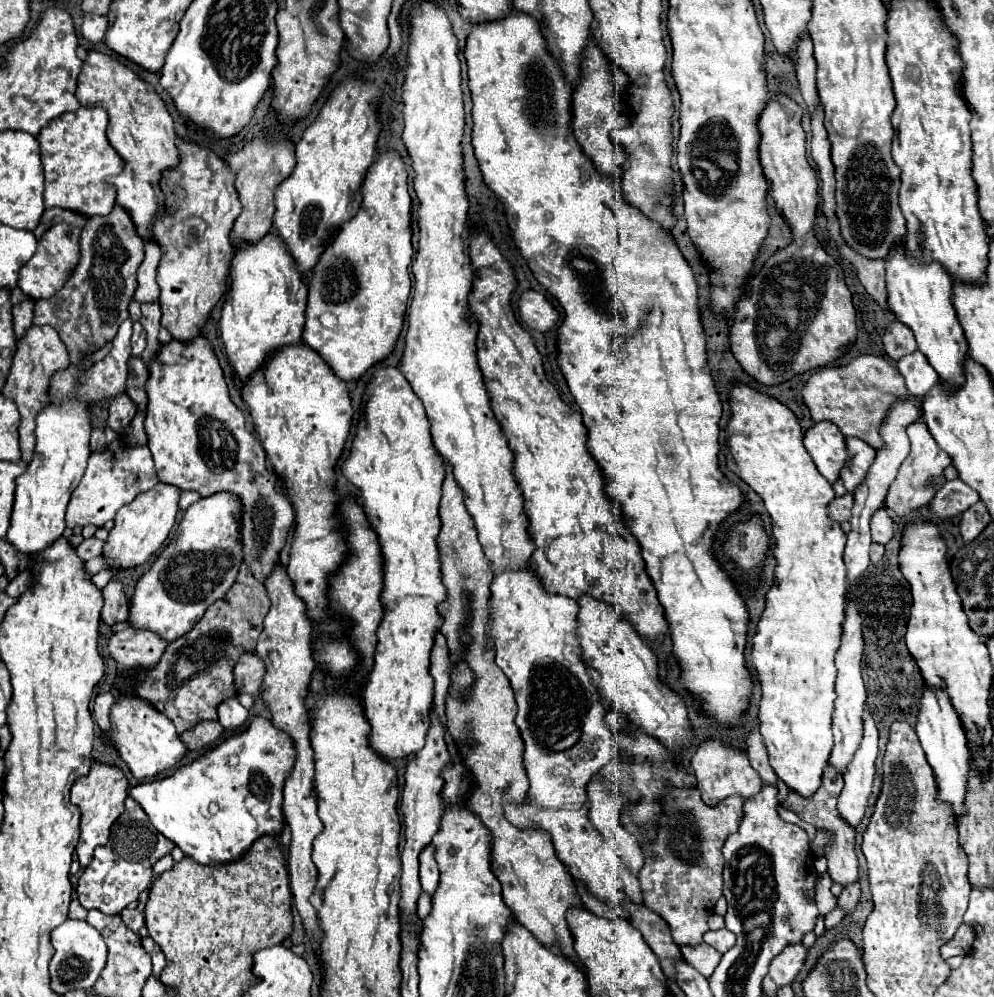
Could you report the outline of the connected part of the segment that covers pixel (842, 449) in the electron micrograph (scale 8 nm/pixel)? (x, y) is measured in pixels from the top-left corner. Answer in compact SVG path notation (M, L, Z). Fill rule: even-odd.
M814 422L806 430L804 446L820 474L834 484L846 460L846 444L838 426L834 422Z

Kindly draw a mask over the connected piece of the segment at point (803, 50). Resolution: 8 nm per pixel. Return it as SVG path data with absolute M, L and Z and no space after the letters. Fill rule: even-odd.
M804 32L798 40L796 76L798 76L798 82L800 82L802 98L804 98L804 102L808 104L808 108L812 112L818 92L816 92L816 60L814 60L814 54L812 54L812 40L810 40L808 32Z

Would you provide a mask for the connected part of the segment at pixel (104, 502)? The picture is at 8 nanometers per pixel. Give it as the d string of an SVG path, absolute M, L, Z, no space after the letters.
M118 436L116 440L106 444L104 450L92 452L84 478L72 492L68 512L66 512L66 526L68 528L74 528L76 524L104 526L108 520L114 520L116 512L124 504L132 502L140 492L150 490L156 484L158 484L158 478L156 478L152 454L148 454L148 444L124 446L124 450L122 450L122 438Z

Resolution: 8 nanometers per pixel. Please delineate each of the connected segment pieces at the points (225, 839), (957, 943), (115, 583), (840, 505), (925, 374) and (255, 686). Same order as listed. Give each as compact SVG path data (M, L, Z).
M256 716L250 726L240 734L232 734L218 746L206 750L194 762L178 768L174 774L162 780L144 782L130 790L130 796L144 808L152 826L170 838L182 852L194 858L198 864L224 864L240 858L252 844L264 834L280 834L284 816L284 778L288 778L292 762L296 762L296 750L292 750L292 738L284 730L276 730L270 718Z
M962 924L962 926L958 928L958 934L940 948L940 954L942 954L944 960L948 960L950 956L966 954L966 952L970 950L972 942L974 942L974 932L972 932L966 924Z
M110 580L104 586L104 608L102 608L102 622L112 626L116 622L128 620L130 614L130 600L124 594L124 584L120 580Z
M844 494L844 496L840 496L840 498L834 498L834 500L828 504L828 514L830 514L830 518L836 520L836 522L846 522L846 520L850 520L852 504L854 504L852 494Z
M920 350L900 358L898 370L904 376L908 390L918 398L922 398L940 380L940 376L936 374L936 370L928 362L928 358L924 358L924 354L920 354Z
M244 652L238 660L238 664L234 666L236 690L256 696L260 692L260 686L264 680L264 670L266 670L266 666L264 666L264 662L260 662L256 652Z

